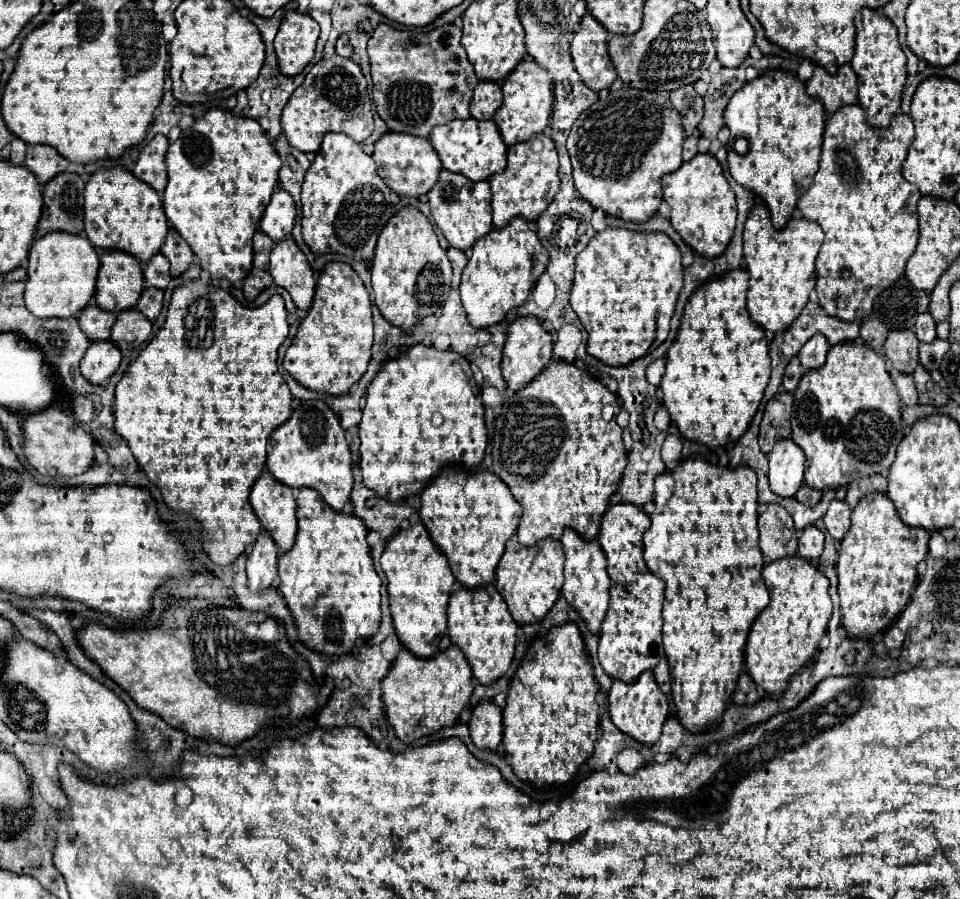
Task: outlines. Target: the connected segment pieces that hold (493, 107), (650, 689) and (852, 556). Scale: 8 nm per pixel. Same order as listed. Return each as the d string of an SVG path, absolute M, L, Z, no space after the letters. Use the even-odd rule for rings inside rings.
M480 81L474 89L474 99L470 103L470 113L474 119L492 119L502 105L502 91L498 83Z
M644 671L632 685L614 681L610 695L608 695L608 713L610 713L612 723L624 735L630 735L634 741L638 741L642 745L654 745L660 739L662 725L668 717L668 699L656 685L652 671Z
M870 493L852 511L852 527L842 539L836 563L842 625L854 639L872 637L884 631L908 605L918 579L918 563L928 553L930 533L908 527L900 521L894 503L886 495Z

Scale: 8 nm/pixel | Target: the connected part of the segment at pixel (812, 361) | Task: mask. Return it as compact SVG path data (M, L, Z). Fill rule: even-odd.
M816 335L814 339L804 343L802 351L798 351L798 359L804 369L812 371L812 369L818 369L826 363L828 349L830 349L830 345L826 343L826 339L822 339L822 335Z

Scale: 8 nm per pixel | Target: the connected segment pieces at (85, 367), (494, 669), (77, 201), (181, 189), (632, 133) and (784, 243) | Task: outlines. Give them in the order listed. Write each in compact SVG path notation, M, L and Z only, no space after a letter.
M110 341L92 343L86 351L86 355L82 357L80 373L88 383L102 385L118 371L120 361L122 361L122 355L120 355L118 347L114 347L114 343L110 343Z
M494 585L478 589L458 587L448 603L448 635L450 641L466 655L476 681L482 685L492 685L508 671L512 663L518 639L518 625L514 623L502 595L496 591Z
M76 173L56 175L44 185L44 209L36 237L52 231L80 235L84 229L84 181Z
M210 109L190 129L182 131L182 137L170 145L168 155L168 185L162 193L166 203L164 211L168 223L184 237L196 255L196 261L206 269L212 279L226 279L230 283L242 281L252 269L252 237L270 203L274 187L278 183L278 171L282 161L274 151L274 145L262 131L256 119L238 117L230 111Z
M622 87L600 97L574 123L568 137L574 183L582 199L624 221L644 223L662 201L660 179L682 165L684 129L674 105L654 91Z
M758 201L756 207L750 211L746 227L744 227L744 259L750 273L750 291L748 291L748 313L754 323L758 323L762 329L768 329L772 333L784 333L786 327L790 327L802 309L808 303L808 295L816 285L816 267L814 261L818 257L820 245L824 241L824 233L818 227L818 223L810 223L806 219L792 219L784 229L774 229L770 223L770 211L768 207Z

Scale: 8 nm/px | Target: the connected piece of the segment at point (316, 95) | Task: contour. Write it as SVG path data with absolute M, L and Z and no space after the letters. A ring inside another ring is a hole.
M334 55L316 63L282 111L282 129L288 143L304 153L316 153L320 149L322 137L330 131L346 133L356 143L368 139L374 131L374 119L366 87L368 85L360 65L352 59Z

